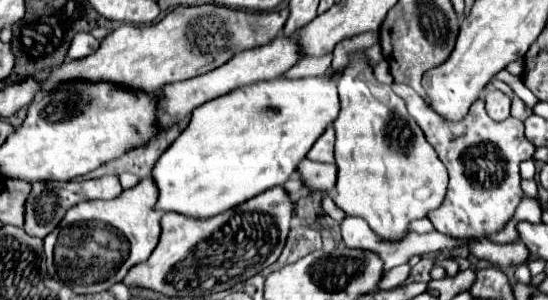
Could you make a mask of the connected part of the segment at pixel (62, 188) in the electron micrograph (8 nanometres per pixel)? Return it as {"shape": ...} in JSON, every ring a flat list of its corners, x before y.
{"shape":[[102,176,96,180,82,180,82,182,34,182,32,184,32,192,28,196,26,202,26,224,24,230,30,236,38,236,44,238,46,234,50,234,58,222,62,220,62,216,66,214,66,210,82,200,94,200,94,198,116,198,122,192,120,182,116,176]]}

